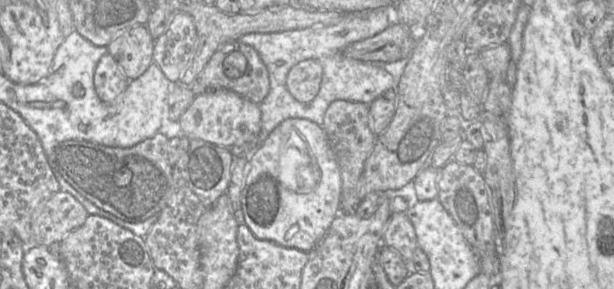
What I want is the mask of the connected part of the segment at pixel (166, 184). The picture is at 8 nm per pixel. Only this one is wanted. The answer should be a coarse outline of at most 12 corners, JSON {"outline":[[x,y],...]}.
{"outline":[[169,138],[128,148],[59,143],[47,158],[94,205],[126,222],[173,193]]}

